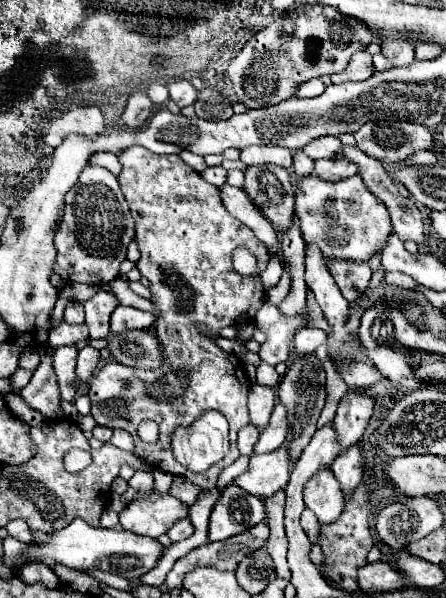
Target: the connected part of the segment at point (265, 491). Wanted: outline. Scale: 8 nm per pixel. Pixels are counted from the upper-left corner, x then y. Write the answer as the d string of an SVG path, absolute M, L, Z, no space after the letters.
M286 446L266 454L254 452L250 456L248 470L242 476L238 476L234 484L258 498L268 498L276 494L280 488L286 488L292 466L294 466L294 460L290 458L290 452Z

